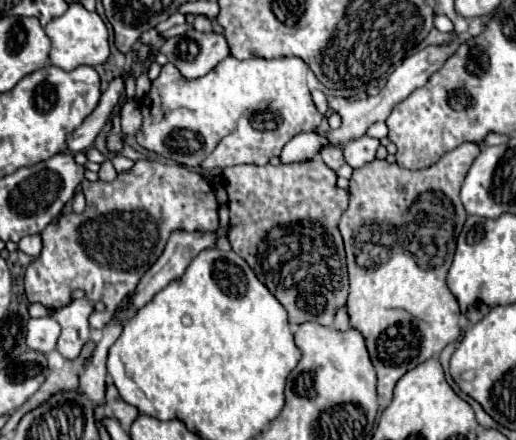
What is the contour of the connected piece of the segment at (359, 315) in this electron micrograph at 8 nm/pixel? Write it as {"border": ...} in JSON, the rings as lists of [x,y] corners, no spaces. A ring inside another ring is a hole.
{"border":[[[462,143],[450,153],[444,153],[432,167],[416,171],[374,159],[364,167],[354,169],[354,175],[350,179],[350,207],[340,219],[340,233],[346,245],[350,275],[348,313],[350,325],[358,329],[366,339],[372,365],[378,373],[378,397],[386,403],[392,399],[396,381],[406,371],[414,369],[430,357],[440,355],[448,343],[460,337],[460,307],[446,285],[446,275],[452,265],[456,237],[466,221],[466,211],[460,201],[460,187],[478,153],[480,149],[476,143]],[[394,249],[406,249],[406,253],[418,261],[418,285],[410,285],[410,289],[390,289],[390,277],[386,277],[386,261],[390,261],[390,253],[394,253]]]}

